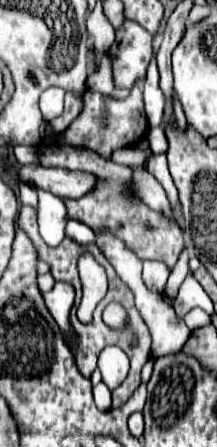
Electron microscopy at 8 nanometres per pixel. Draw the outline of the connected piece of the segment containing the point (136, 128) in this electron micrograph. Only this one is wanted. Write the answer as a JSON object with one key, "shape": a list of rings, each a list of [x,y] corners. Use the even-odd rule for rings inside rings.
{"shape":[[[136,83],[130,91],[130,97],[126,97],[122,101],[102,97],[100,93],[94,93],[90,89],[82,95],[82,101],[84,101],[82,113],[60,135],[58,143],[68,143],[74,147],[90,147],[108,159],[116,147],[134,145],[148,133],[148,121],[146,121],[144,103],[142,103],[142,83]]]}

